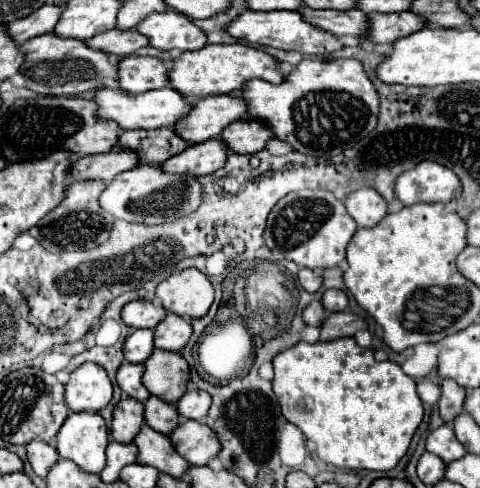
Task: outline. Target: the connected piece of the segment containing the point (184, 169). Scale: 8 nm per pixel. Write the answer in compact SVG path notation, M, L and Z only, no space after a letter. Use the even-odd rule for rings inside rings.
M218 138L202 144L194 144L188 146L184 152L180 152L178 156L168 158L162 164L162 168L164 172L172 172L172 174L192 174L196 178L206 176L220 170L226 164L228 150L224 148L226 146Z

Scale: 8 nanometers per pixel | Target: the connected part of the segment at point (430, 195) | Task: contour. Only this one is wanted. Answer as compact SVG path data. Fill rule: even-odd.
M432 160L416 164L396 180L396 198L404 206L418 202L450 202L458 198L462 184L458 176Z

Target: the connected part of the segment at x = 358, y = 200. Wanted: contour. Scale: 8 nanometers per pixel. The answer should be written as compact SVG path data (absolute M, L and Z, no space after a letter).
M368 188L348 194L344 204L348 214L358 222L360 228L372 228L388 214L386 200L376 190Z

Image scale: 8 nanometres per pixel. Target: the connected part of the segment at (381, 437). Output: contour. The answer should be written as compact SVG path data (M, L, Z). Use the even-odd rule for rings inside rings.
M354 338L332 342L298 342L274 358L274 394L288 422L296 424L304 436L316 444L320 460L338 469L358 471L392 470L408 452L414 432L418 430L424 408L416 394L416 382L390 360L378 362L370 348L362 348Z

